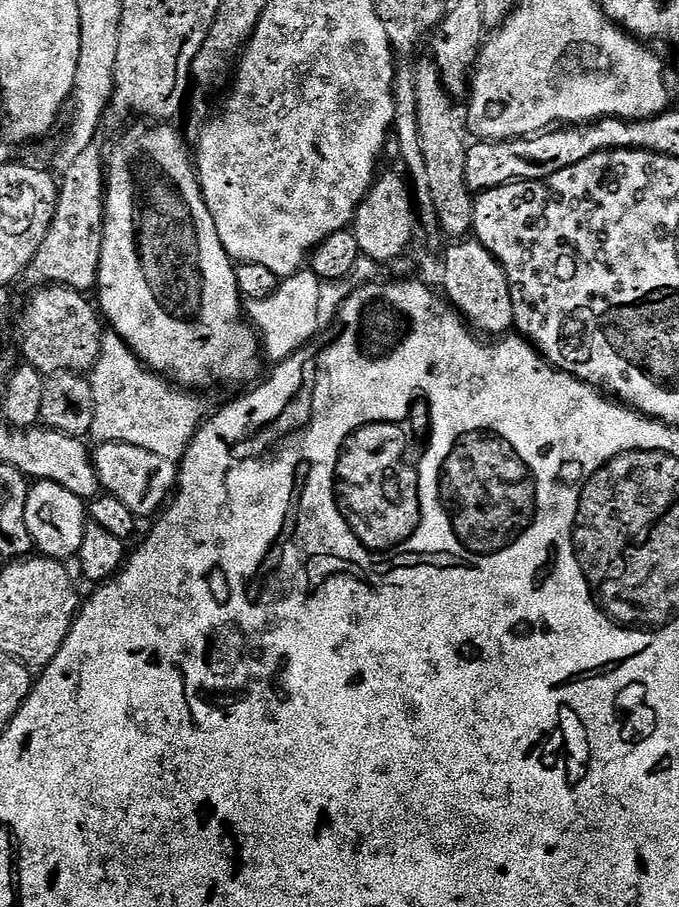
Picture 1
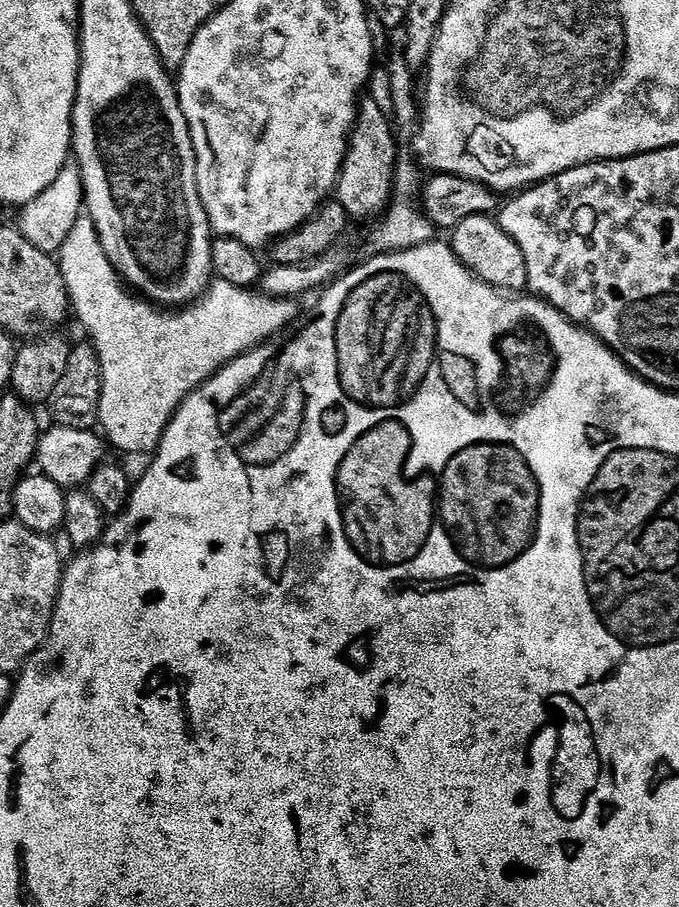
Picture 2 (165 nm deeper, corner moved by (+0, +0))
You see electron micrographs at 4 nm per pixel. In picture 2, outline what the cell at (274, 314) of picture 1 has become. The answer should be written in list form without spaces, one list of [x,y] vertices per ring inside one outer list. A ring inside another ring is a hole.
[[[86,214],[80,215],[74,222],[59,250],[58,263],[66,282],[71,311],[88,331],[87,339],[100,359],[101,400],[98,419],[104,427],[103,435],[107,443],[111,447],[113,444],[120,452],[155,453],[178,406],[199,384],[237,356],[271,341],[268,339],[275,332],[282,331],[296,316],[295,299],[270,296],[252,288],[230,286],[230,282],[218,279],[213,279],[195,300],[179,310],[157,306],[121,280],[110,258],[102,250],[94,222]]]

